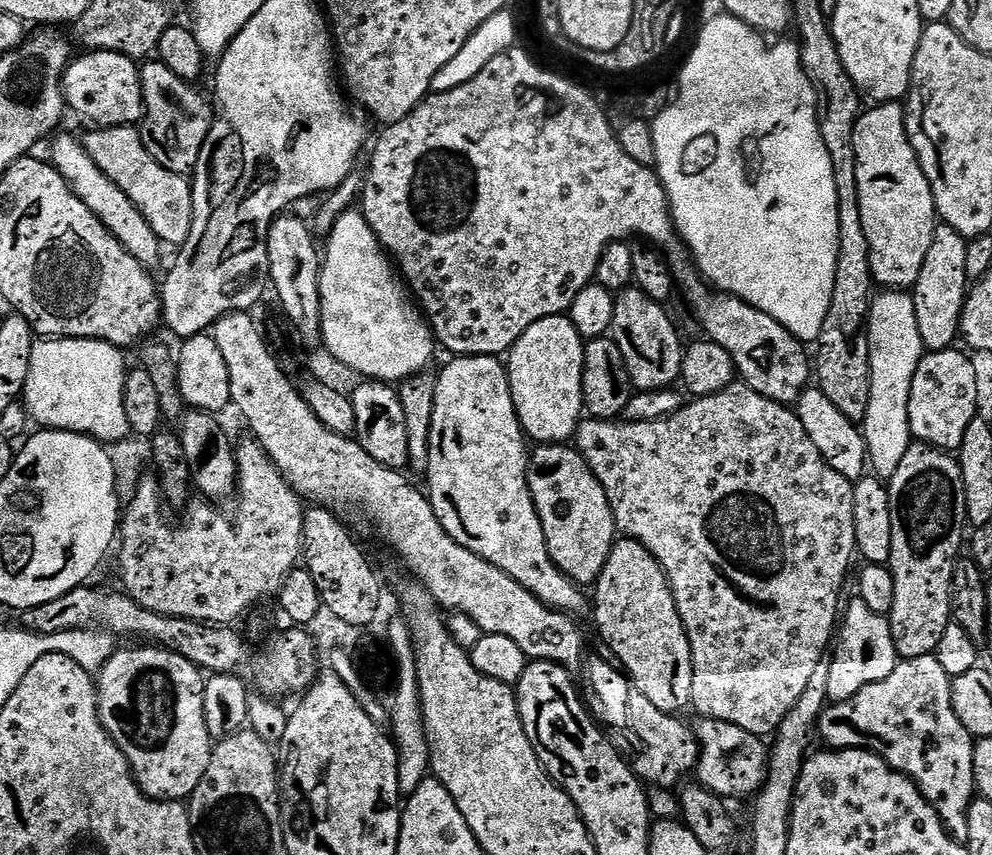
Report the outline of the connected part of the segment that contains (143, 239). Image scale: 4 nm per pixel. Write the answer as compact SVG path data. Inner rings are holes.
M57 135L51 141L53 144L50 160L56 171L63 176L64 181L76 193L77 198L116 235L120 245L131 256L138 258L138 262L145 268L155 269L155 264L160 260L162 245L154 230L150 228L150 222L141 214L138 206L134 206L134 202L130 202L130 198L124 191L96 165L94 158L90 158L90 154L84 149L84 145L79 139L75 140L72 136L59 136Z

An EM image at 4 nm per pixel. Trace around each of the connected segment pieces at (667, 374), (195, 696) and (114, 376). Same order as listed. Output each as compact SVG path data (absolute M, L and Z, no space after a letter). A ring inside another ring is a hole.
M629 286L615 293L614 318L610 329L610 339L622 350L626 358L626 370L632 379L636 392L653 392L659 388L673 387L680 379L680 368L676 365L676 347L682 337L676 333L676 324L668 317L668 308L646 298L642 290Z
M140 646L144 648L124 648L113 651L112 657L105 662L98 673L98 691L96 701L100 712L102 726L110 734L112 741L122 750L122 754L128 759L128 767L132 769L132 777L136 780L144 795L151 800L170 800L173 802L184 802L192 795L192 791L202 782L206 770L210 766L210 758L214 741L210 733L206 730L206 718L204 717L204 681L201 669L192 664L186 658L182 658L177 652L169 652L167 648L159 646Z
M40 338L33 343L30 356L30 374L22 403L29 417L36 420L41 429L57 432L84 432L101 442L117 442L130 435L123 405L125 353L105 340L70 340L67 338Z

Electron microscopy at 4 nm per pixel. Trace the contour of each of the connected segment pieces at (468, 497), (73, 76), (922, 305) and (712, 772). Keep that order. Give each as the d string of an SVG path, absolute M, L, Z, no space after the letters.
M458 356L449 361L436 376L430 458L426 473L426 495L432 502L434 514L438 514L438 522L442 522L446 534L450 534L458 546L466 546L466 550L510 574L510 578L526 586L526 590L530 590L530 594L537 596L547 608L577 614L587 604L589 607L590 600L584 597L585 589L581 585L575 584L562 574L562 570L558 570L548 553L546 534L542 534L542 522L528 489L530 448L527 448L529 445L524 429L514 410L507 367L495 356Z
M89 51L88 56L77 55L64 71L64 99L84 120L96 128L127 128L136 126L144 118L144 95L137 61L117 52Z
M943 222L937 223L934 242L930 242L930 250L926 253L926 262L922 262L922 274L918 274L918 282L910 290L914 302L914 314L918 318L918 334L922 334L922 342L928 352L941 352L953 347L960 336L960 315L964 302L968 299L970 281L966 274L966 250L969 241L965 240L958 230Z
M707 718L697 721L694 731L696 740L700 743L699 783L721 798L733 796L734 799L740 800L743 796L755 797L763 788L768 773L769 749L765 741L742 730L742 726L734 726L730 722Z

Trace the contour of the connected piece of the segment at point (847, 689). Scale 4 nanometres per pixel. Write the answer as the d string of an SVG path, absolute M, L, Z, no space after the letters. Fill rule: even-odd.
M859 598L853 599L853 604L847 608L848 605L843 609L838 635L834 640L834 651L830 656L828 698L832 702L854 698L862 686L890 678L898 663L889 617L874 614L874 610L870 610L870 606L866 606Z

